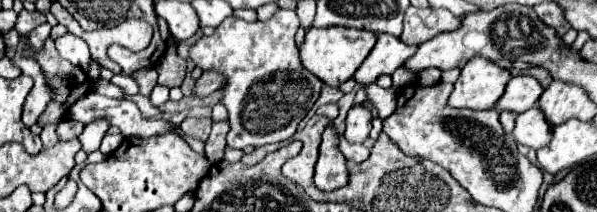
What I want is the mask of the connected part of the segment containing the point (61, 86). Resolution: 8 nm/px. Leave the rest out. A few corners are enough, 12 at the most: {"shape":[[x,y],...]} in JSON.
{"shape":[[52,37],[22,55],[40,63],[52,89],[38,125],[64,121],[92,91],[90,77],[58,55]]}

